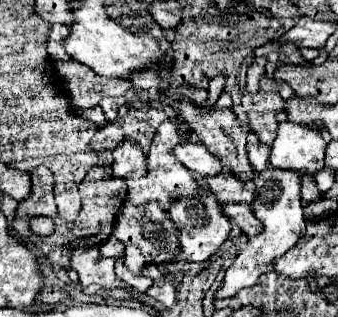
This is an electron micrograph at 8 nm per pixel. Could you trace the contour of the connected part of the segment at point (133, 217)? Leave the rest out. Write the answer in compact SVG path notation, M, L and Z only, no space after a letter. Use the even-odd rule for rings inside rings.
M125 201L125 205L121 207L119 215L117 215L117 223L115 223L115 239L119 239L121 243L135 243L143 257L147 259L147 263L173 263L177 261L179 253L181 253L181 245L179 245L179 231L173 225L169 213L157 203L157 201L149 201L143 205L133 205L131 201Z

